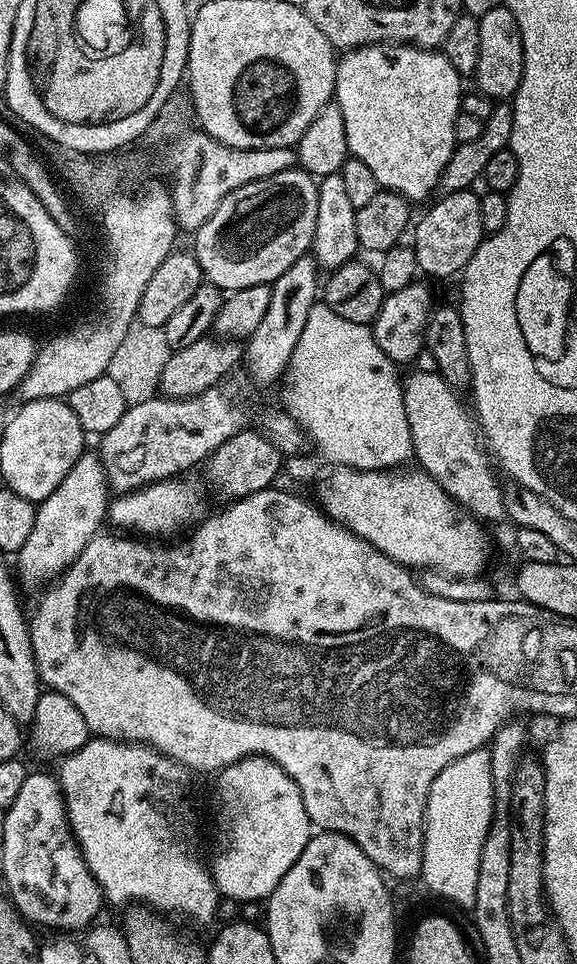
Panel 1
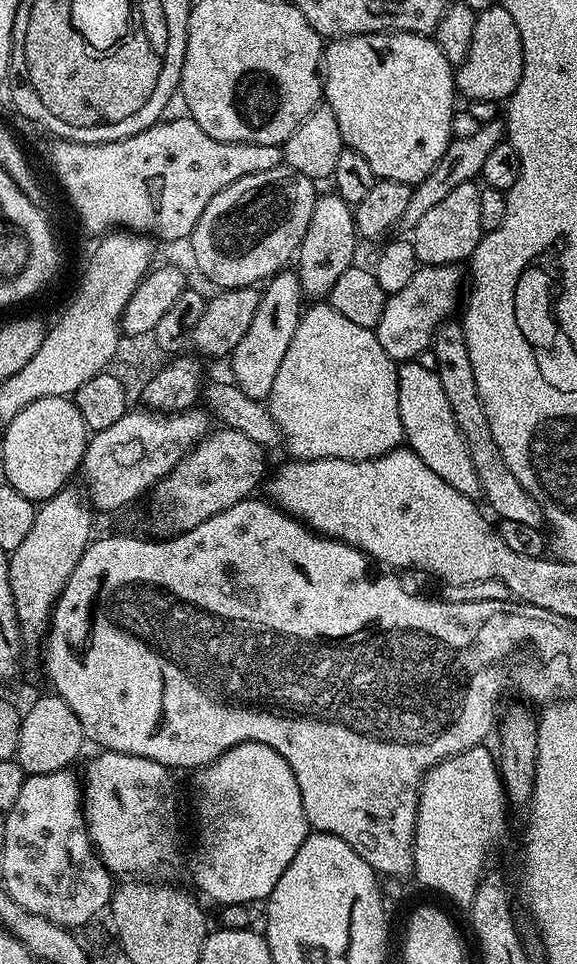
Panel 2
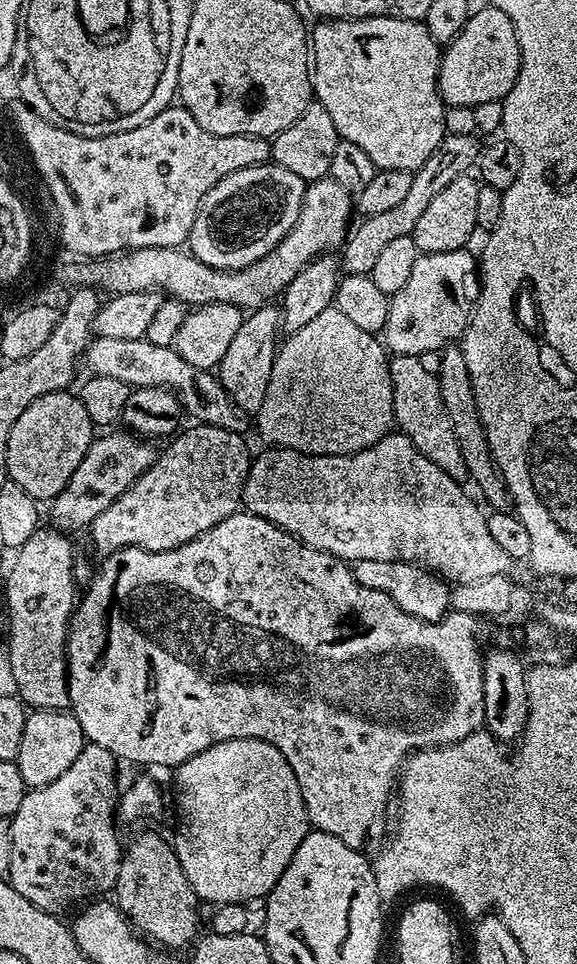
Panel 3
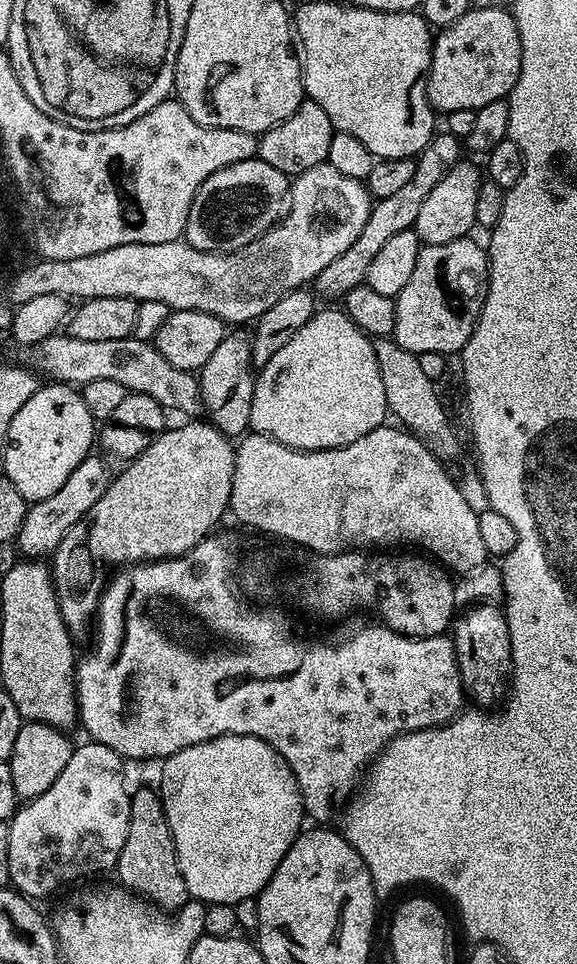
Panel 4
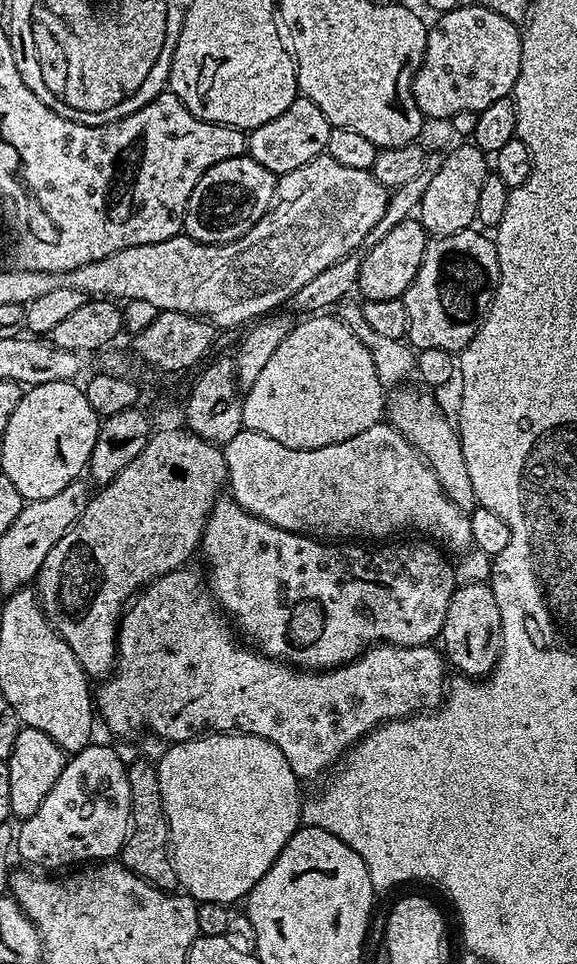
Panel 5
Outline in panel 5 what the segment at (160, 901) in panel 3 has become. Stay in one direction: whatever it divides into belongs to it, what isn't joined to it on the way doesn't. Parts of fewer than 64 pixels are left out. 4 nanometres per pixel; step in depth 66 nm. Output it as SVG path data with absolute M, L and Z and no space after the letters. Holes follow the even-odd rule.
M146 760L129 763L128 781L131 784L131 820L127 842L124 843L120 862L125 868L143 877L147 882L164 891L173 891L179 880L171 860L168 820L162 806L162 796L158 785L155 765Z

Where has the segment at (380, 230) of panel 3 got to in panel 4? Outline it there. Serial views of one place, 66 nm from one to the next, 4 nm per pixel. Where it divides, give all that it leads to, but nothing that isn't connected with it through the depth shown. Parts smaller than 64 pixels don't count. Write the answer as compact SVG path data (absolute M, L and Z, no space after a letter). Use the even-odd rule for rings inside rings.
M446 130L433 135L432 141L421 150L419 156L415 157L416 169L413 176L395 194L390 194L390 198L382 198L373 203L366 226L363 227L354 244L316 276L314 292L317 297L325 296L328 300L339 301L347 292L367 281L370 262L374 262L378 250L382 250L382 246L386 246L386 242L390 242L394 234L402 234L415 225L418 210L422 210L422 202L426 202L426 194L430 194L430 190L434 190L434 186L442 182L444 175L453 166L461 163L460 148L462 152L461 141Z

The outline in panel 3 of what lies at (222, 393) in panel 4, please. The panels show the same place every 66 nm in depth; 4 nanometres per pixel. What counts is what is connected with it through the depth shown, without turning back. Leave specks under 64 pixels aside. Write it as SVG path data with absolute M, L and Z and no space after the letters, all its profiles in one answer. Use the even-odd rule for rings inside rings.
M265 306L249 311L242 326L234 334L222 362L218 365L218 377L221 386L228 392L229 398L245 414L259 413L266 398L266 390L272 373L272 363L276 360L278 339L276 332L280 328L280 309L276 306Z

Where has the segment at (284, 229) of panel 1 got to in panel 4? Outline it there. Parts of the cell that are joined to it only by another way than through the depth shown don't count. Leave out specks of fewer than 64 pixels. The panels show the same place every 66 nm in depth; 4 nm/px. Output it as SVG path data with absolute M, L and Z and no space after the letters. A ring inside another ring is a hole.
M253 158L246 162L234 162L206 178L202 186L194 194L194 202L190 202L190 210L186 218L183 239L198 251L236 252L248 243L254 242L264 232L274 227L284 216L289 205L290 177L287 172L274 170L270 162Z

